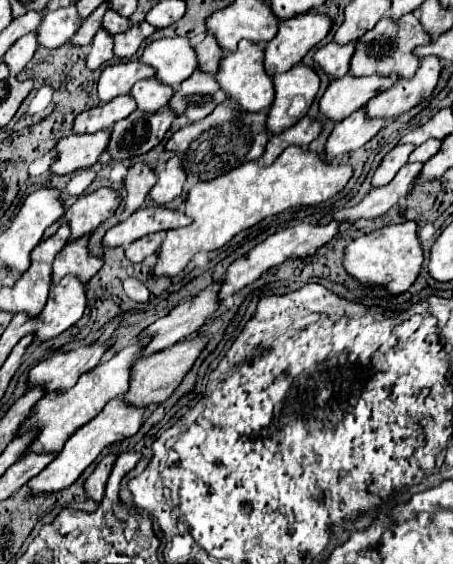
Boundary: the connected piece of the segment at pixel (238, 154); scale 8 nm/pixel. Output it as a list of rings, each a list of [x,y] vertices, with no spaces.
[[[226,100],[220,106],[216,106],[210,116],[174,132],[166,144],[166,150],[172,150],[182,158],[182,166],[188,176],[196,176],[198,180],[206,182],[226,174],[228,170],[244,162],[258,160],[264,154],[264,148],[270,138],[266,130],[266,118],[268,118],[268,112],[250,114],[250,112],[238,110],[234,102]]]

